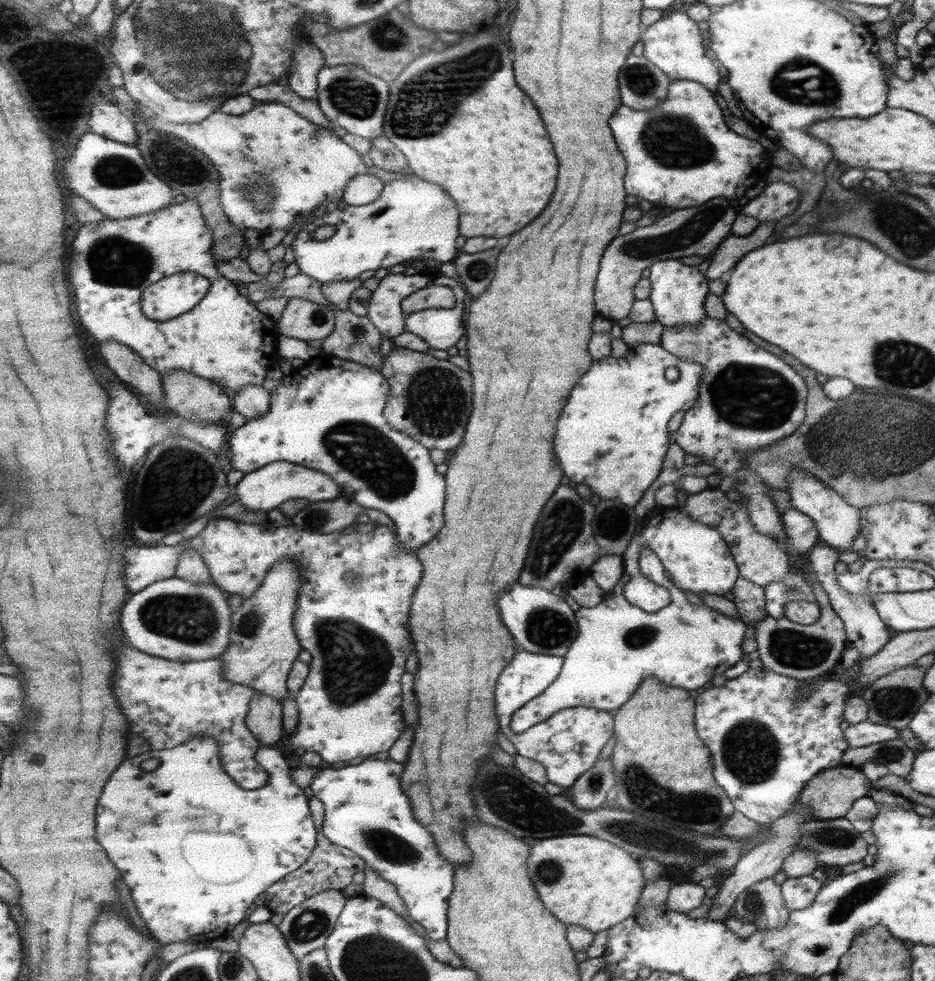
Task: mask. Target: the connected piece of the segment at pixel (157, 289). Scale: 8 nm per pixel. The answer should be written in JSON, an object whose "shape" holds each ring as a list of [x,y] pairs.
{"shape":[[[194,271],[179,272],[153,283],[143,293],[143,310],[156,321],[173,321],[204,300],[212,280]]]}

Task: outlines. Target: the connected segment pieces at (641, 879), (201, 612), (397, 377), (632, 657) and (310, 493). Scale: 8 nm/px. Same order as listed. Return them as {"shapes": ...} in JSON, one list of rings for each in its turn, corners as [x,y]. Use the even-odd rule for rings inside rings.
{"shapes":[[[[564,836],[564,838],[540,840],[532,848],[530,866],[532,866],[532,878],[536,878],[536,886],[540,886],[540,894],[544,894],[544,902],[548,902],[548,908],[562,922],[585,926],[594,933],[610,930],[632,918],[639,910],[647,886],[642,864],[628,850],[596,836],[568,836],[568,838]]],[[[168,578],[150,585],[146,590],[131,594],[122,610],[121,624],[127,639],[140,650],[160,658],[178,662],[218,659],[232,645],[234,612],[228,604],[230,592],[222,590],[213,579],[210,584],[192,584],[184,578]]],[[[395,346],[382,372],[392,388],[384,410],[392,428],[413,435],[431,450],[454,450],[464,442],[474,412],[474,376],[468,370],[430,353]]],[[[646,548],[642,552],[640,564],[644,575],[648,575],[652,581],[671,589],[672,605],[652,613],[631,604],[627,600],[626,588],[632,578],[627,572],[617,588],[609,593],[602,604],[594,607],[580,607],[577,611],[578,621],[580,621],[580,636],[565,656],[563,672],[546,693],[535,698],[534,701],[530,701],[518,713],[515,713],[512,730],[522,734],[540,722],[546,721],[558,711],[578,706],[596,707],[615,713],[632,700],[646,678],[658,678],[666,686],[680,686],[680,688],[689,691],[698,690],[698,688],[707,687],[712,678],[724,674],[728,668],[734,666],[736,662],[740,662],[744,656],[742,640],[749,631],[747,625],[740,618],[728,617],[712,607],[692,604],[688,600],[685,590],[673,582],[667,566],[654,550]]],[[[284,460],[264,466],[263,469],[258,469],[256,472],[246,473],[236,487],[237,500],[252,510],[274,510],[274,508],[280,508],[282,504],[286,504],[288,500],[294,500],[294,498],[331,501],[343,494],[341,483],[336,481],[332,475]]]]}

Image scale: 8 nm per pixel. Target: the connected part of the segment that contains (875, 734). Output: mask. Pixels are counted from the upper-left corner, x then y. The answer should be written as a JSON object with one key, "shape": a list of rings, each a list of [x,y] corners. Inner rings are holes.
{"shape":[[[868,720],[850,725],[844,730],[844,737],[850,749],[857,749],[872,743],[898,738],[898,729]]]}

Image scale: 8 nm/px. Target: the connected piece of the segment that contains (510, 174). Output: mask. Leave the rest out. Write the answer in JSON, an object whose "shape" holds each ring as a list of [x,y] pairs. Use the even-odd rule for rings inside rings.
{"shape":[[[494,30],[480,32],[480,36],[462,35],[464,38],[458,40],[456,46],[444,50],[444,52],[430,52],[418,60],[414,60],[408,68],[402,73],[398,80],[394,81],[392,86],[392,106],[388,112],[388,120],[386,120],[385,135],[395,142],[400,150],[404,151],[410,162],[413,172],[420,178],[428,178],[430,182],[440,182],[442,186],[446,186],[446,190],[460,202],[460,212],[462,212],[462,236],[476,238],[476,236],[510,236],[518,230],[522,230],[524,226],[528,226],[532,220],[536,220],[552,202],[556,186],[558,186],[558,176],[560,176],[560,162],[558,162],[558,154],[554,150],[550,132],[544,124],[544,118],[540,114],[540,110],[536,108],[536,104],[532,102],[532,98],[518,86],[516,82],[516,72],[514,72],[514,58],[516,53],[513,47],[504,44],[498,36],[492,34]]]}

